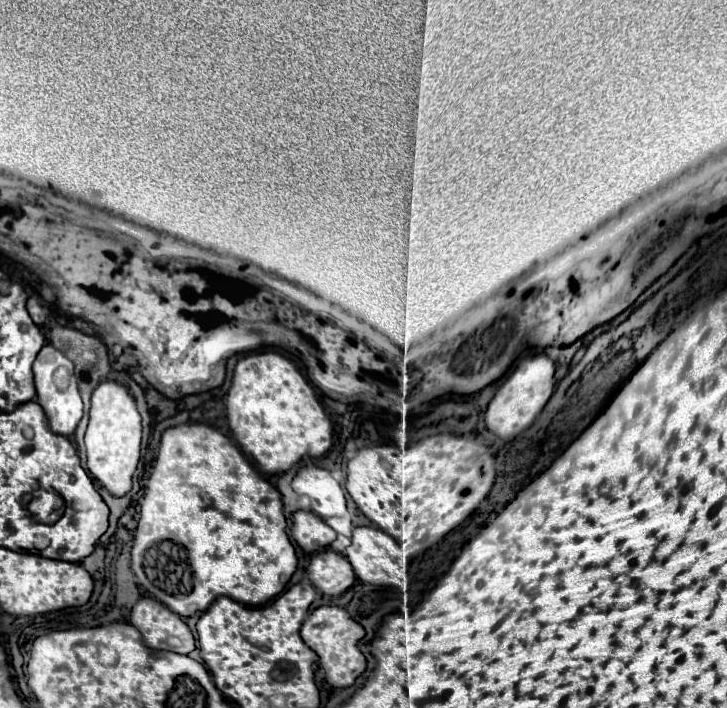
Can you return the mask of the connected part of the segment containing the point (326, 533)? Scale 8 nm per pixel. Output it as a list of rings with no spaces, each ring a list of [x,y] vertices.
[[[299,510],[293,514],[291,534],[293,534],[295,542],[309,554],[327,548],[337,536],[335,530],[325,524],[325,520],[321,520],[317,514],[305,512],[305,510]]]

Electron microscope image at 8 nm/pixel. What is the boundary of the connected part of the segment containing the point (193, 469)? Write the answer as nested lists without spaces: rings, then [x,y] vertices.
[[[181,424],[175,428],[169,428],[163,432],[161,438],[161,446],[159,446],[159,454],[157,454],[157,462],[153,466],[153,472],[149,476],[149,484],[147,484],[147,492],[145,492],[145,500],[141,504],[141,512],[139,512],[139,522],[137,522],[137,530],[135,530],[135,540],[133,540],[133,550],[131,550],[131,570],[135,572],[139,584],[159,602],[163,602],[165,606],[169,606],[175,614],[179,616],[193,616],[197,612],[205,612],[211,602],[217,596],[229,596],[237,602],[243,602],[247,606],[261,606],[267,604],[271,598],[275,598],[277,594],[283,592],[283,588],[287,586],[287,582],[291,580],[295,568],[297,568],[297,556],[295,556],[295,548],[289,542],[289,536],[285,532],[287,522],[283,516],[283,502],[281,502],[281,494],[277,492],[275,486],[271,486],[241,454],[241,450],[227,438],[223,436],[219,430],[205,426],[205,424]]]

